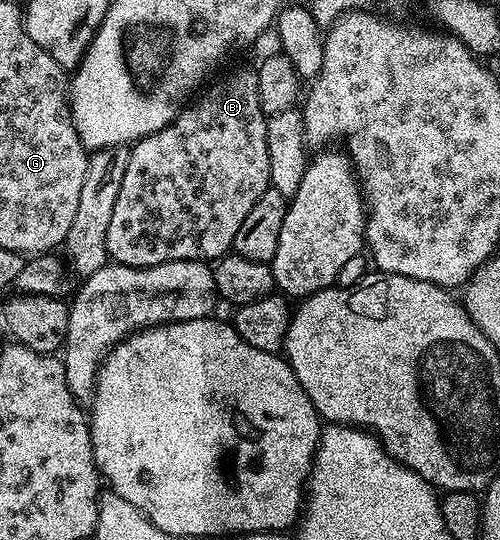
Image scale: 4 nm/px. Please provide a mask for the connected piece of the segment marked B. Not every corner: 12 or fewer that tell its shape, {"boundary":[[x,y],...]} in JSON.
{"boundary":[[256,68],[131,145],[115,263],[215,262],[270,186]]}

